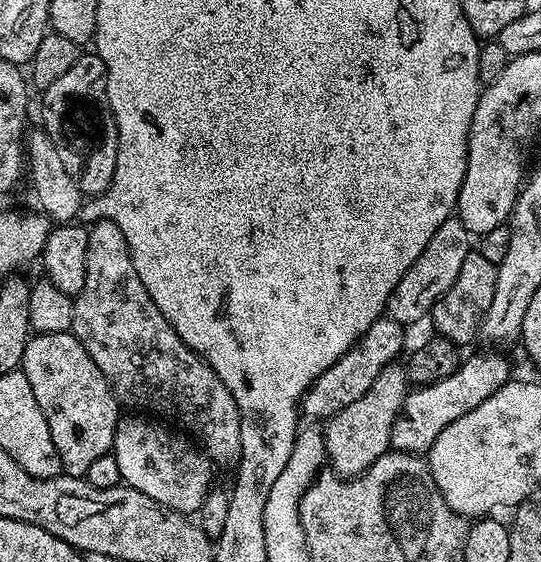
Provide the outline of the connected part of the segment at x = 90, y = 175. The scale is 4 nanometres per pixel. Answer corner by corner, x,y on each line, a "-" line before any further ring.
81,54
53,86
42,89
43,96
43,124
42,131
53,138
53,146
57,146
57,154
61,156
61,162
65,170
69,170
69,178
77,182
79,191
84,197
101,196
103,191
113,182
113,170
117,166
117,142
119,135
115,129
115,118
105,107
105,73
101,58
94,54

